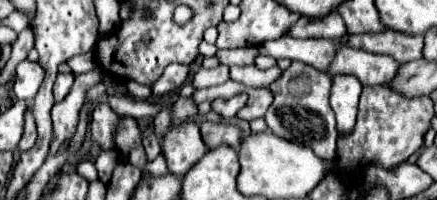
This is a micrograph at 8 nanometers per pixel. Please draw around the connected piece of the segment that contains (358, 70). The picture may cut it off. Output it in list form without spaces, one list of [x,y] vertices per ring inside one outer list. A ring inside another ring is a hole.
[[[342,46],[334,56],[334,64],[330,66],[330,72],[352,74],[362,82],[362,86],[376,86],[376,84],[390,84],[398,76],[400,66],[402,64],[392,56],[372,54]]]

